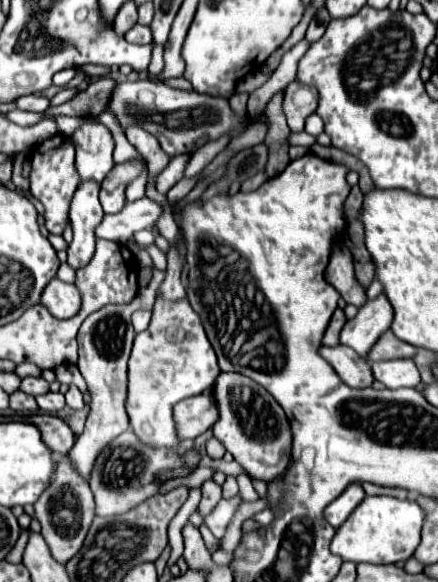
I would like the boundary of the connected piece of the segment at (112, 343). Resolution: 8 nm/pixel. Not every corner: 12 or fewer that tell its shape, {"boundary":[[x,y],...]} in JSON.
{"boundary":[[130,305],[90,313],[78,369],[90,389],[86,429],[68,457],[84,479],[100,449],[130,427]]}

